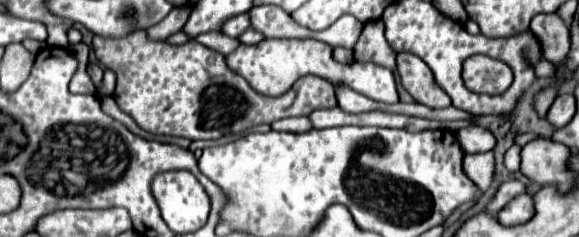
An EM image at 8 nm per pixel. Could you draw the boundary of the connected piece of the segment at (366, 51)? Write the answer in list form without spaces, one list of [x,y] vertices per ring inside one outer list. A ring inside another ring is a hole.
[[[380,19],[365,23],[357,44],[353,46],[355,60],[375,62],[391,70],[396,67],[397,53],[385,40],[384,30],[384,24]]]

